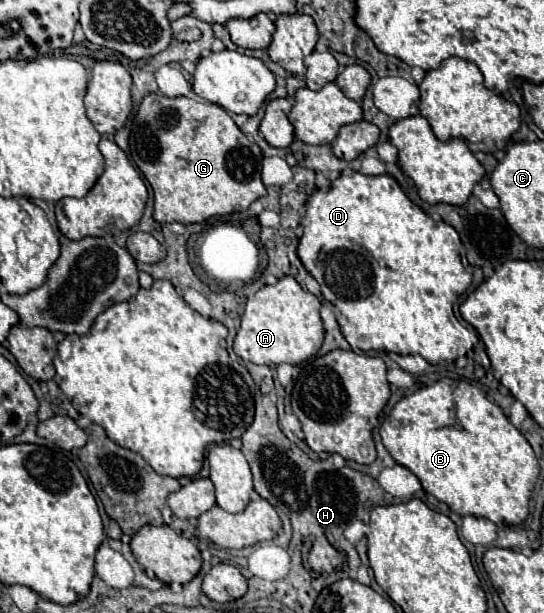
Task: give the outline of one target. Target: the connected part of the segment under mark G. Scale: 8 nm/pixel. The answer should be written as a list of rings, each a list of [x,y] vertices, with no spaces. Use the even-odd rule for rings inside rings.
[[[144,96],[132,124],[130,154],[154,192],[154,220],[160,224],[194,224],[216,214],[242,212],[248,210],[254,200],[266,194],[266,188],[260,180],[262,152],[258,144],[248,140],[246,134],[234,124],[230,114],[218,104],[186,96]]]

